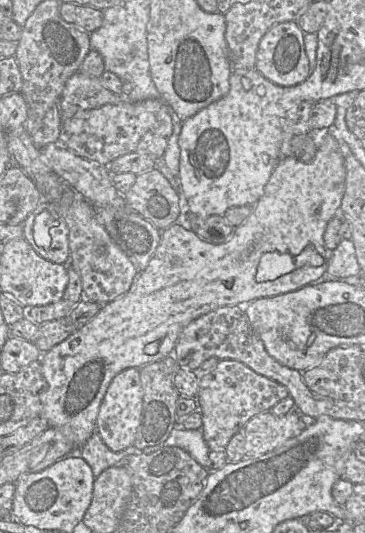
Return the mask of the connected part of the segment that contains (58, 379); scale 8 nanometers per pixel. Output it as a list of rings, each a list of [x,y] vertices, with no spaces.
[[[324,132],[324,134],[321,134],[320,136],[321,145],[319,145],[317,153],[311,162],[304,163],[298,160],[295,156],[281,158],[265,186],[262,197],[254,205],[252,213],[243,224],[234,229],[234,232],[228,241],[219,245],[209,243],[200,238],[192,230],[187,230],[176,223],[172,224],[167,229],[162,230],[161,240],[153,257],[144,271],[139,273],[131,288],[121,297],[103,305],[92,320],[77,329],[67,339],[53,347],[51,350],[42,354],[40,361],[42,365],[42,373],[47,382],[47,389],[45,393],[42,394],[42,412],[39,417],[45,418],[49,423],[49,427],[60,429],[72,442],[74,442],[76,448],[82,447],[96,430],[96,419],[99,407],[112,379],[117,374],[128,368],[142,368],[145,365],[160,361],[167,356],[173,355],[175,345],[182,330],[190,322],[220,307],[232,305],[245,306],[260,298],[274,297],[293,292],[309,284],[314,284],[326,276],[328,262],[332,251],[325,246],[324,233],[328,222],[339,212],[345,192],[346,170],[344,156],[340,150],[339,141],[331,132]]]

